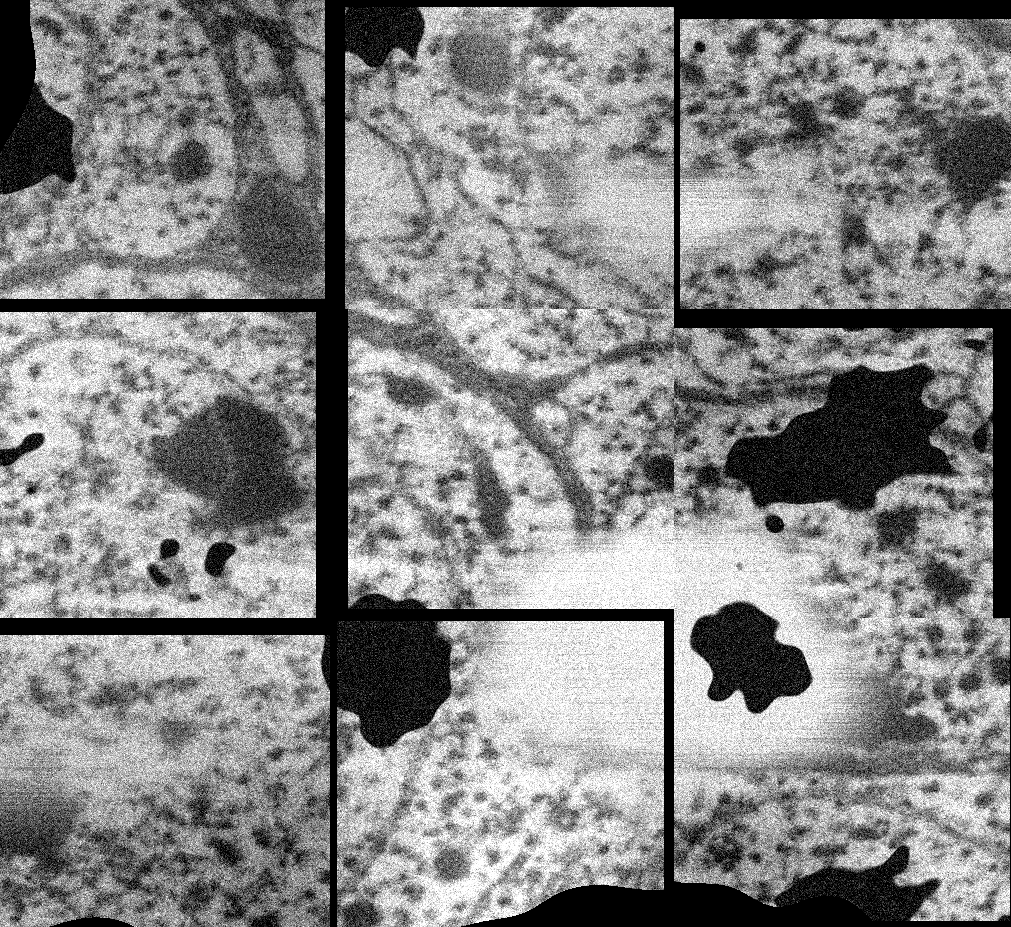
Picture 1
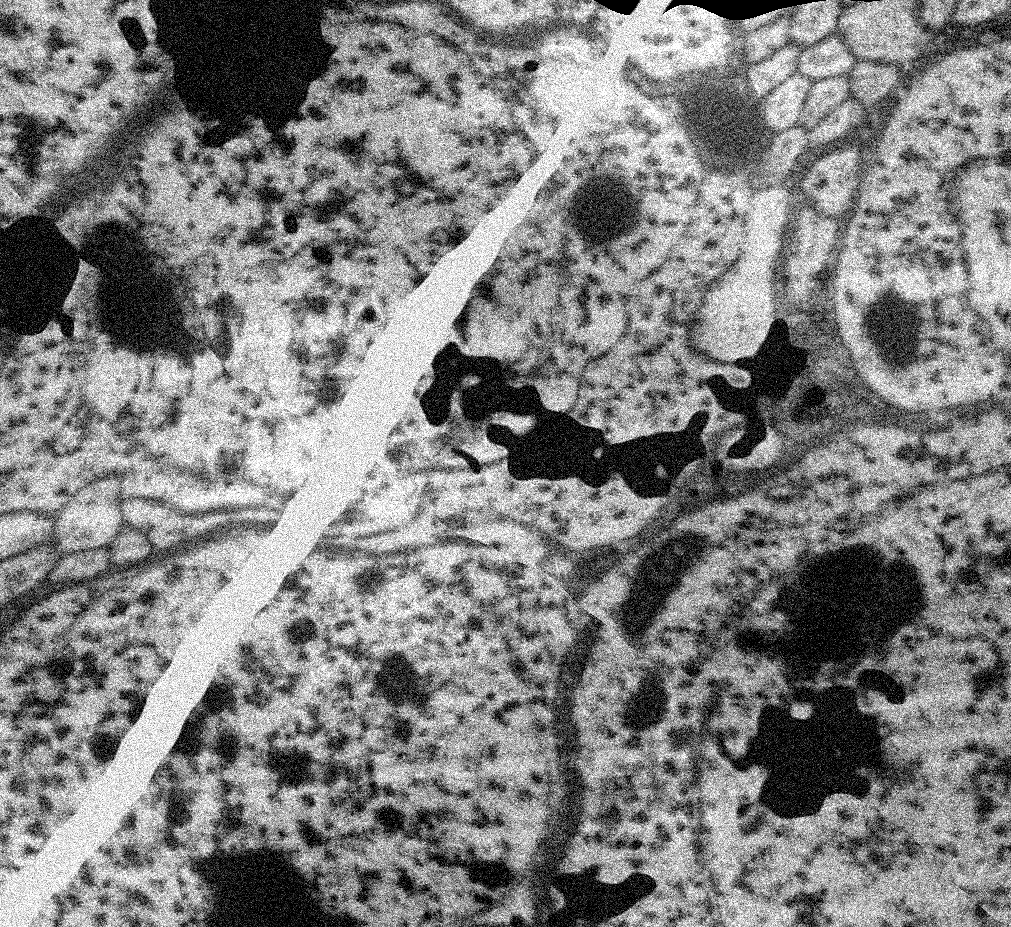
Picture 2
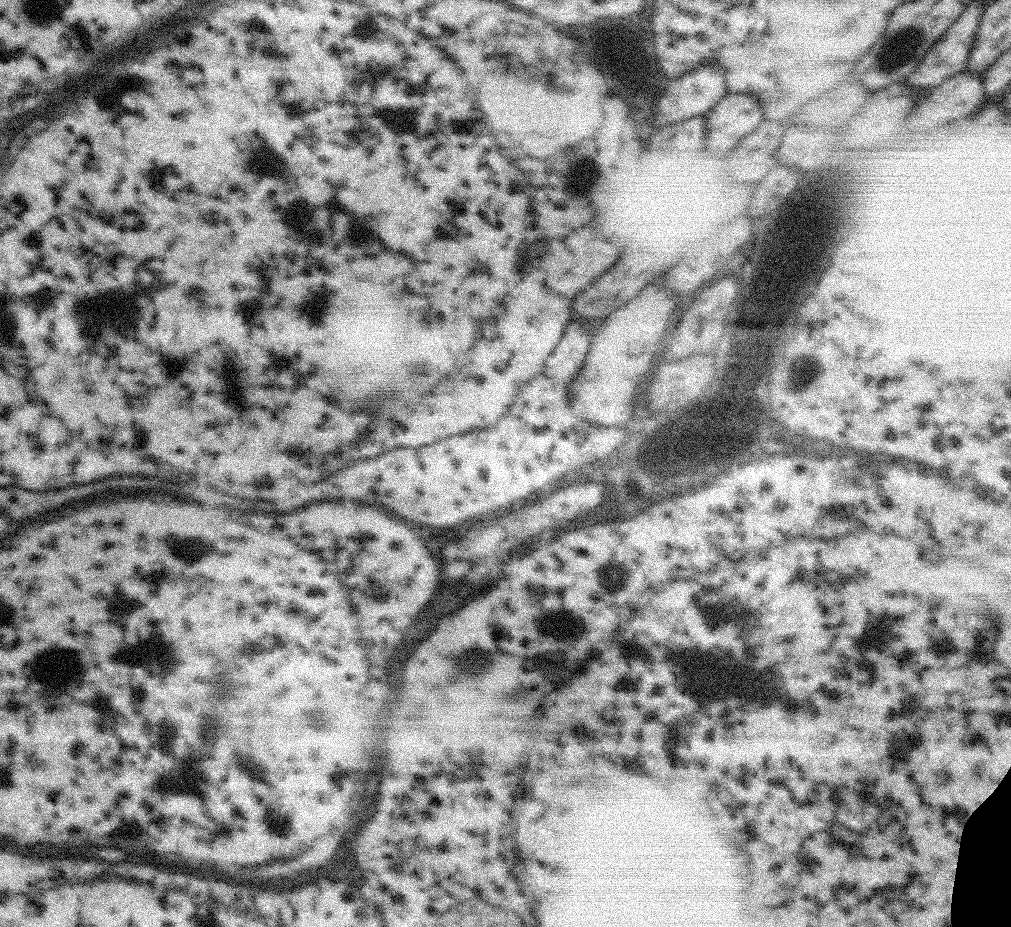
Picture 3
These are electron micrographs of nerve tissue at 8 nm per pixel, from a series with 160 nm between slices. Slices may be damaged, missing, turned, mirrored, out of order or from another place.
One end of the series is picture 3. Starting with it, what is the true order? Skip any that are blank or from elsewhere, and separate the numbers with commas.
3, 1, 2

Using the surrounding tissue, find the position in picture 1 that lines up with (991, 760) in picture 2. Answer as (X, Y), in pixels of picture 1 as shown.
(117, 639)

